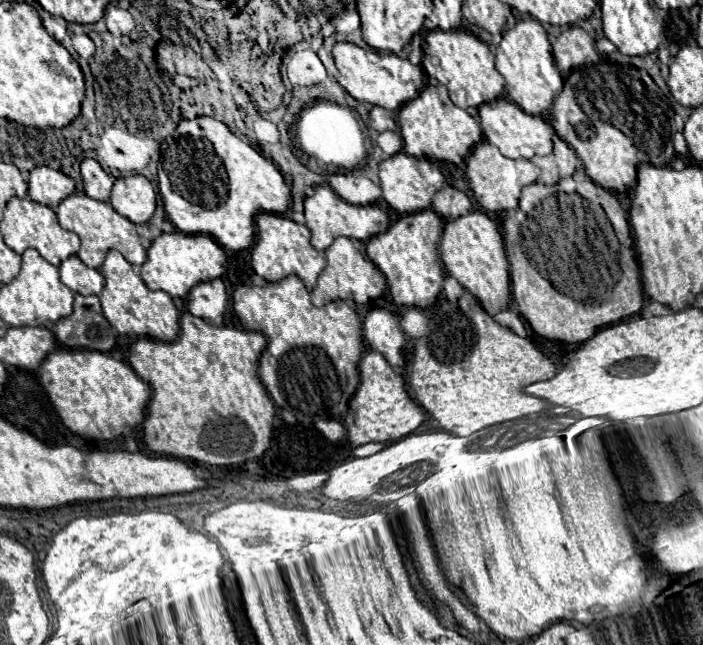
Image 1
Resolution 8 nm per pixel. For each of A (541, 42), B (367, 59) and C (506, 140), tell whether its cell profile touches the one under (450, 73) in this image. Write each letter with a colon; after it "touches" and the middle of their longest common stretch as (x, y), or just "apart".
A: touches (503, 77)
B: touches (423, 71)
C: touches (487, 101)

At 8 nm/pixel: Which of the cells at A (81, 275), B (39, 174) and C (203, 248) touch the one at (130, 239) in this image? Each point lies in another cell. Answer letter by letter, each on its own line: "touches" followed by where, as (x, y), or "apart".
A: touches (86, 264)
B: touches (63, 199)
C: touches (146, 257)

